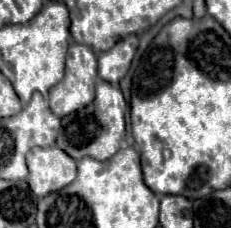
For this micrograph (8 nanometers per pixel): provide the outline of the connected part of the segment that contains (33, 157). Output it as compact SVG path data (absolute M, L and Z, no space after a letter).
M57 146L35 148L27 154L27 184L35 196L43 198L51 192L59 192L71 184L77 176L77 164Z

